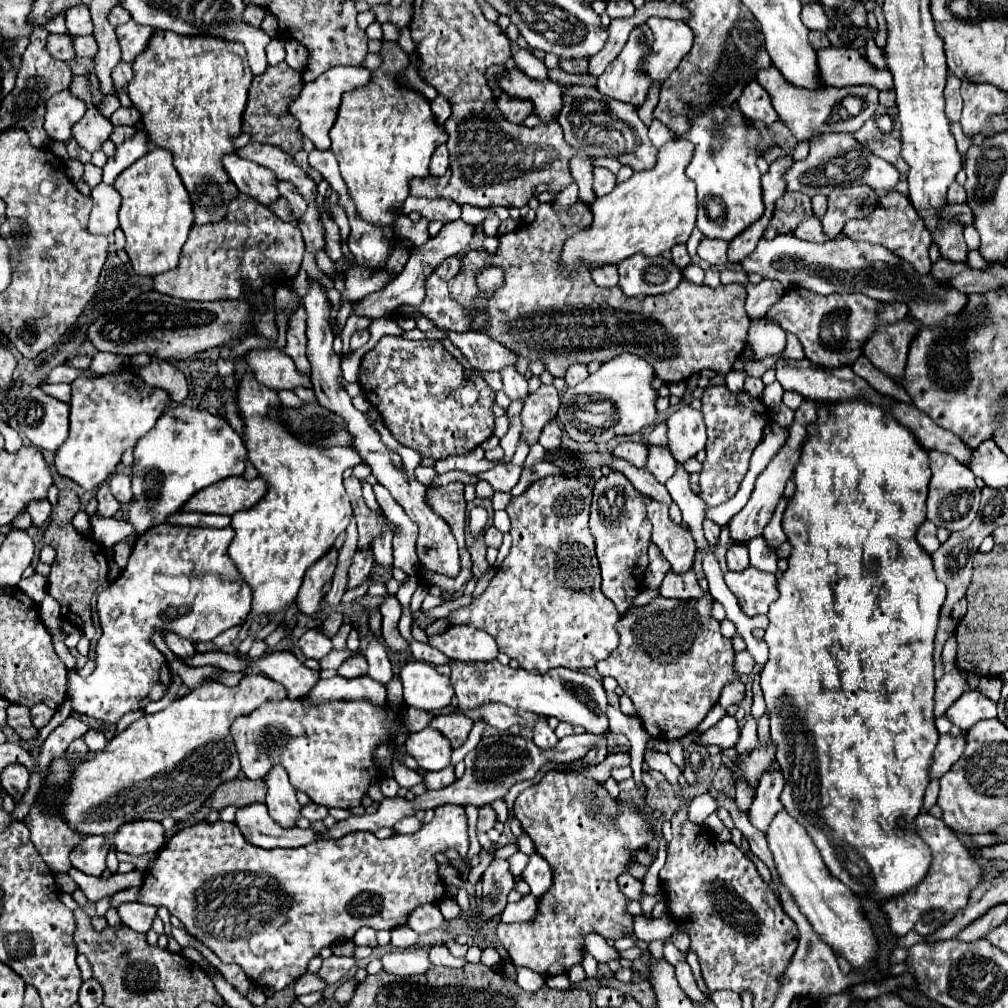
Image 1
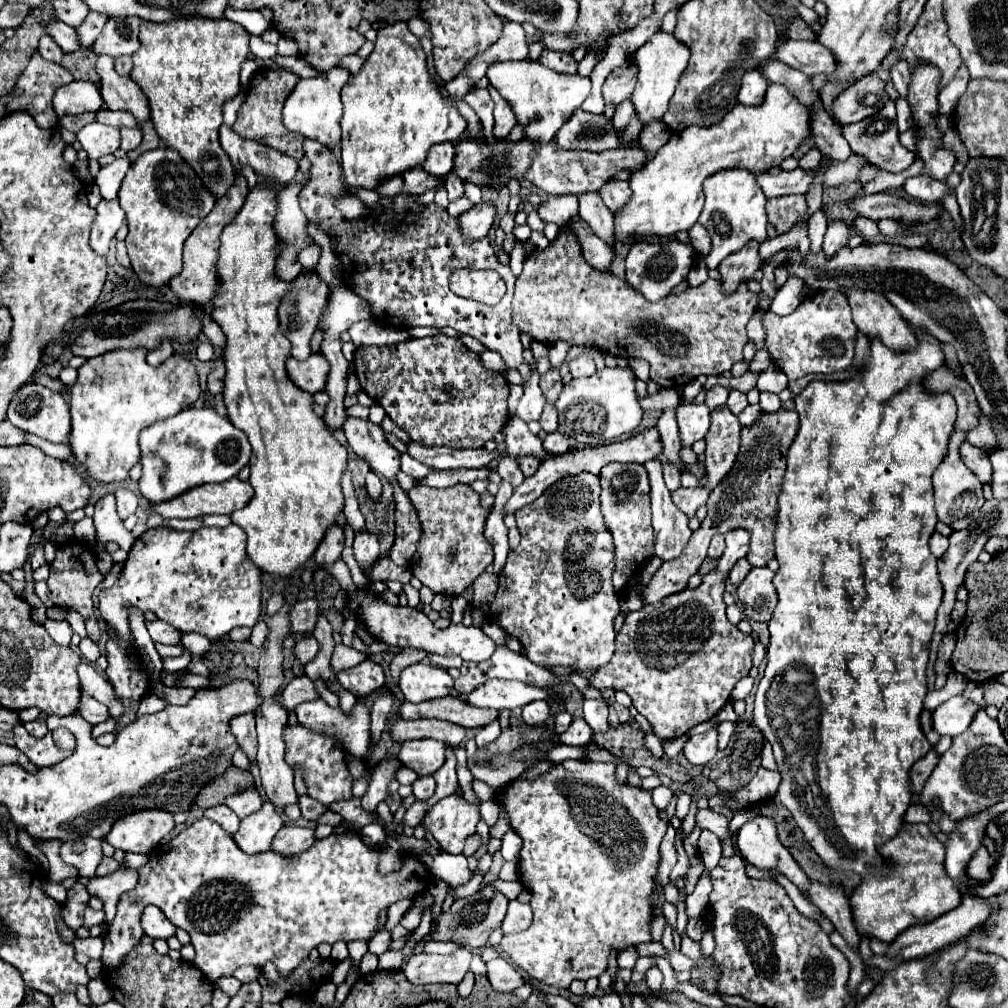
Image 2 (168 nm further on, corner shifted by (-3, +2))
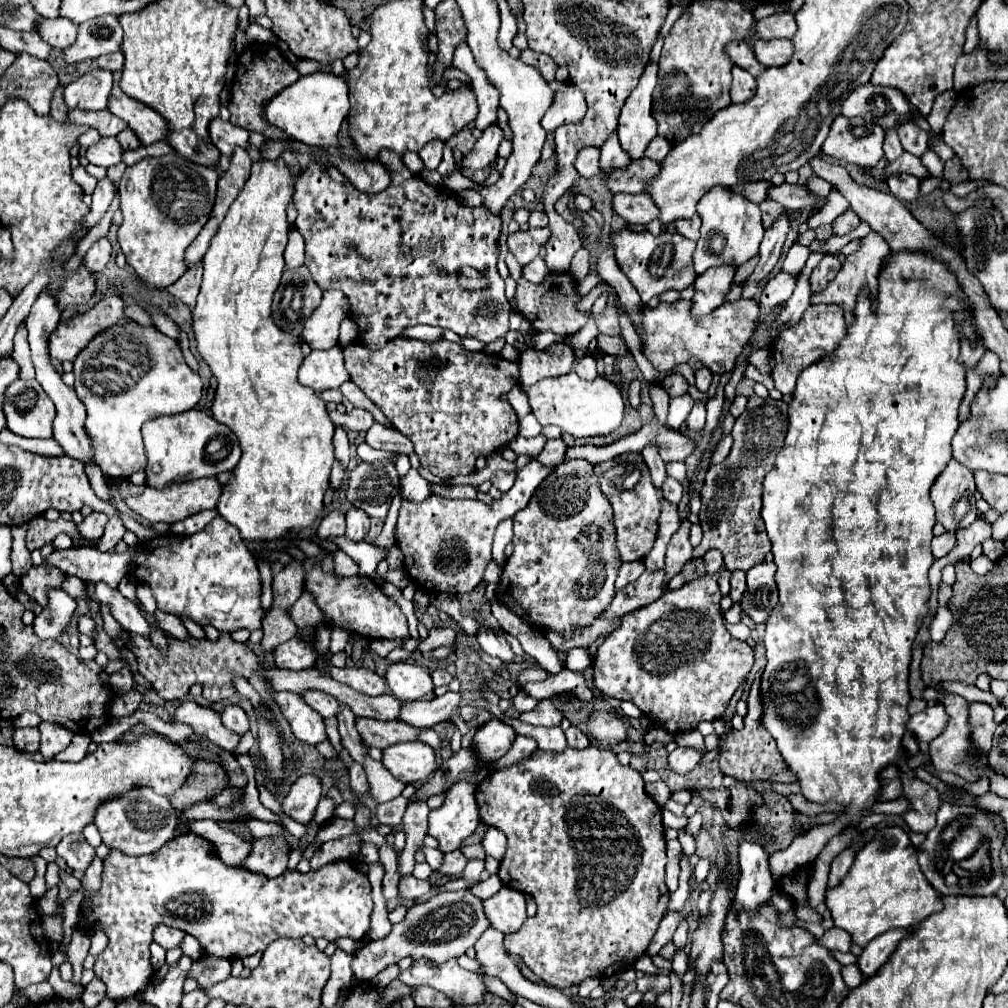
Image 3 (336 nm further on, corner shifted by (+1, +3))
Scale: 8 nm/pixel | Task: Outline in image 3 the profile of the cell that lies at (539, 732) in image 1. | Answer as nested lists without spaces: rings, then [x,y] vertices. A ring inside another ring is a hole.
[[[519,689],[519,693],[517,693],[515,699],[513,699],[513,705],[515,705],[521,713],[525,713],[525,711],[531,711],[531,709],[537,705],[537,699],[531,697],[531,695],[527,695],[523,689]]]

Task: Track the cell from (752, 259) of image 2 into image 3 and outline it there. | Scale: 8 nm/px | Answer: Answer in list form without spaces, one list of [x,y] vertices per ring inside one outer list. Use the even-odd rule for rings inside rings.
[[[713,267],[695,279],[693,315],[707,315],[725,301],[725,295],[731,289],[735,269],[733,267]]]

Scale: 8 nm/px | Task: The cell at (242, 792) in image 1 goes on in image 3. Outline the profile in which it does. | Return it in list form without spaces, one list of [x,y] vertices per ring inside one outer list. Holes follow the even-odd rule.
[[[197,759],[191,767],[187,783],[183,783],[183,787],[171,797],[171,805],[177,811],[183,811],[195,803],[211,801],[217,793],[223,791],[225,785],[225,771],[219,767],[219,763]]]

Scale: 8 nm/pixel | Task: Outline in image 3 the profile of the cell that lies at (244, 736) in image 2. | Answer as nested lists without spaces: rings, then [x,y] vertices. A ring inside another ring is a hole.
[[[227,705],[223,711],[221,711],[221,721],[227,729],[243,735],[247,729],[249,729],[249,719],[245,715],[245,711],[239,707],[239,705]]]

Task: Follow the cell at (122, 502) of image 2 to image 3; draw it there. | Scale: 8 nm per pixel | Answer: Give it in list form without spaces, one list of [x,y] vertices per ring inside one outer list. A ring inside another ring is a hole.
[[[111,517],[109,523],[107,523],[107,527],[105,527],[103,537],[97,541],[95,547],[97,547],[99,551],[111,551],[111,549],[117,545],[117,541],[123,539],[125,531],[127,531],[127,529],[123,527],[123,521],[121,521],[119,517]]]

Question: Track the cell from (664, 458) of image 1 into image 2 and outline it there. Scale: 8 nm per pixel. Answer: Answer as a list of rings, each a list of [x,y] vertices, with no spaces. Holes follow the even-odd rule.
[[[663,462],[663,478],[665,478],[665,484],[667,484],[667,488],[669,488],[671,492],[681,486],[679,476],[681,476],[681,474],[679,474],[677,466],[673,466],[673,464],[669,464],[669,462]]]

